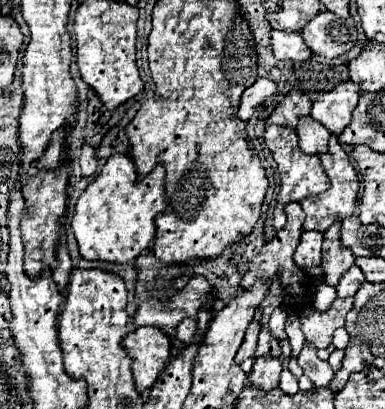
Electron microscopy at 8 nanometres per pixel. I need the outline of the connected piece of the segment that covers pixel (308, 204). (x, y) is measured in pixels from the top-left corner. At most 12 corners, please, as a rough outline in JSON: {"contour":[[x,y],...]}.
{"contour":[[335,136],[321,158],[331,188],[299,204],[303,230],[353,216],[359,176]]}

